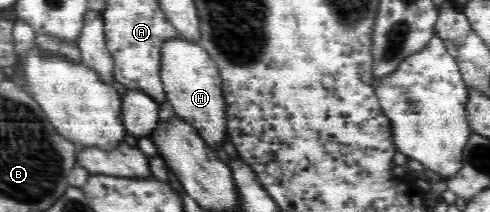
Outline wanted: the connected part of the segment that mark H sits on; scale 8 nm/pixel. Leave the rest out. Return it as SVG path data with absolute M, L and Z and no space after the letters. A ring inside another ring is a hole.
M181 37L168 39L162 49L162 77L167 100L176 116L190 124L211 148L223 148L227 138L227 113L218 66L201 46Z

